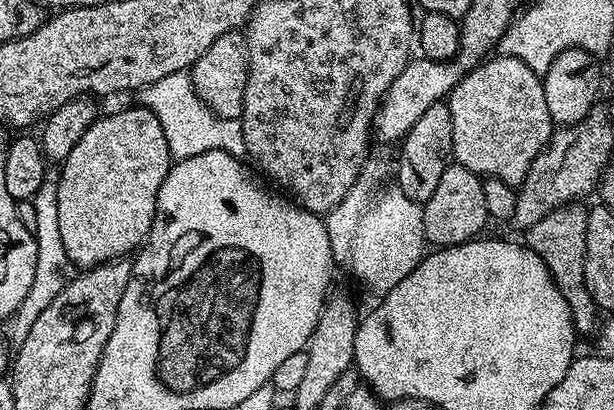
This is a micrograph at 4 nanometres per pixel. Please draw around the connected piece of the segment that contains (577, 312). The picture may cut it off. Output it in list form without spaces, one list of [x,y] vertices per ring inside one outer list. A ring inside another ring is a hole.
[[[573,200],[551,210],[538,224],[526,231],[526,245],[539,256],[550,272],[554,284],[562,292],[570,308],[570,316],[577,331],[593,331],[598,324],[598,307],[586,288],[586,220],[589,207],[583,201]]]

